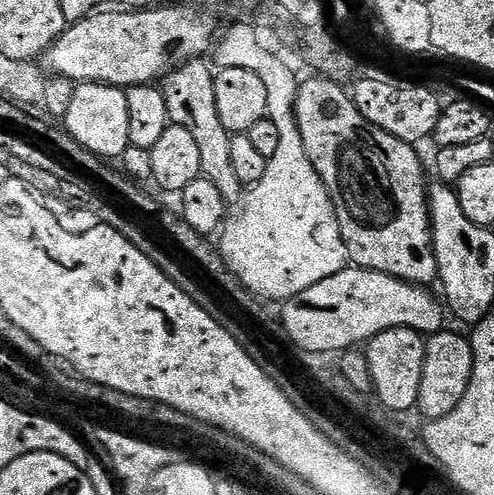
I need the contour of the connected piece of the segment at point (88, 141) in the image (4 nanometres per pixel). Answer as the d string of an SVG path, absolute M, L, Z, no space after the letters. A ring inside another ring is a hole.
M80 83L73 88L70 104L66 107L64 130L84 149L88 149L103 161L121 160L124 149L130 147L128 137L128 101L121 87L109 87L103 83Z

